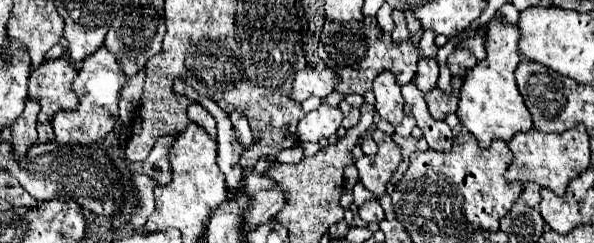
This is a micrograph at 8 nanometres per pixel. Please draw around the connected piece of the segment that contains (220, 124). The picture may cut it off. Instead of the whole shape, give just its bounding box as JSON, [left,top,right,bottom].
[175,80,243,192]

